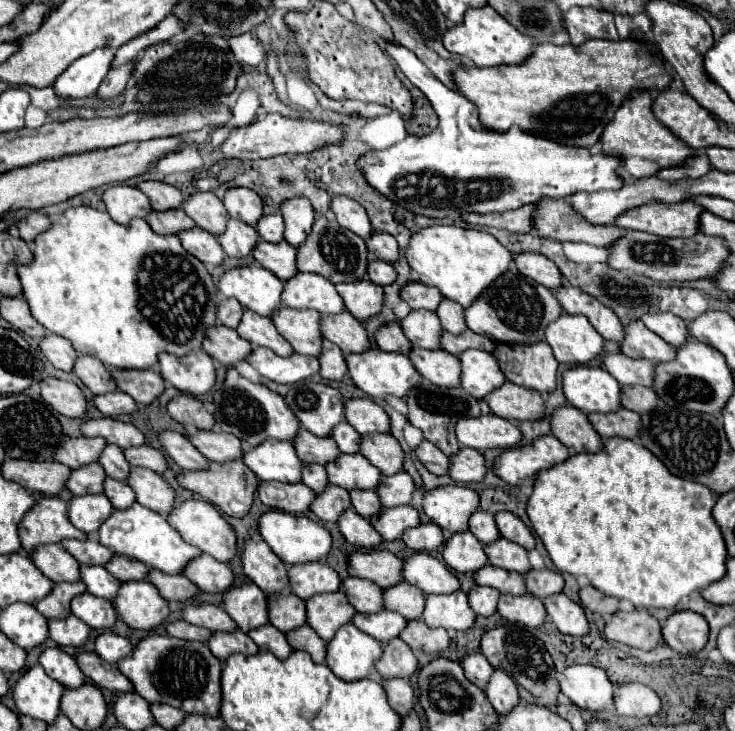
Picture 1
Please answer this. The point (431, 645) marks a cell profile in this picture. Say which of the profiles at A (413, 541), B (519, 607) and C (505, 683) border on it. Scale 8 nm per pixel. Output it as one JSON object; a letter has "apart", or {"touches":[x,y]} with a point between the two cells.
{"A":"apart","B":"apart","C":"apart"}

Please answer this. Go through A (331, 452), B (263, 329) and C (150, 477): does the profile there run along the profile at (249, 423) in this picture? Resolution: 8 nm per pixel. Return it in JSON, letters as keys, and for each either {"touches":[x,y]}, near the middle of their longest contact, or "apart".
{"A":{"touches":[295,435]},"B":"apart","C":"apart"}

